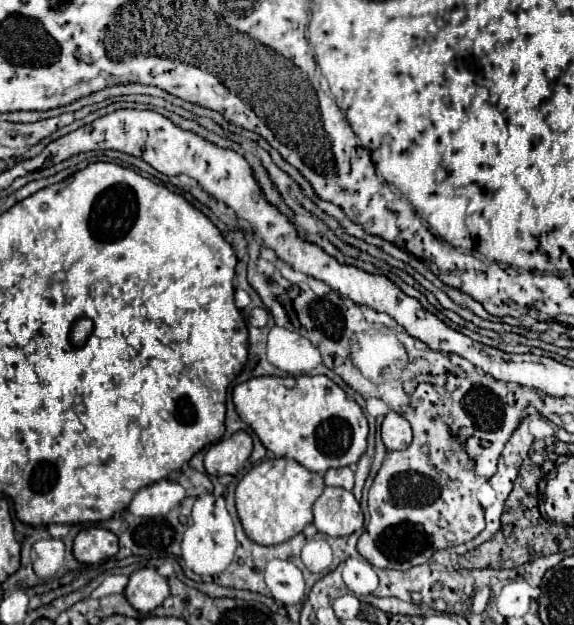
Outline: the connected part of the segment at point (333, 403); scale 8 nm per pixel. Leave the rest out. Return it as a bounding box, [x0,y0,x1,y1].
[232,376,368,474]

